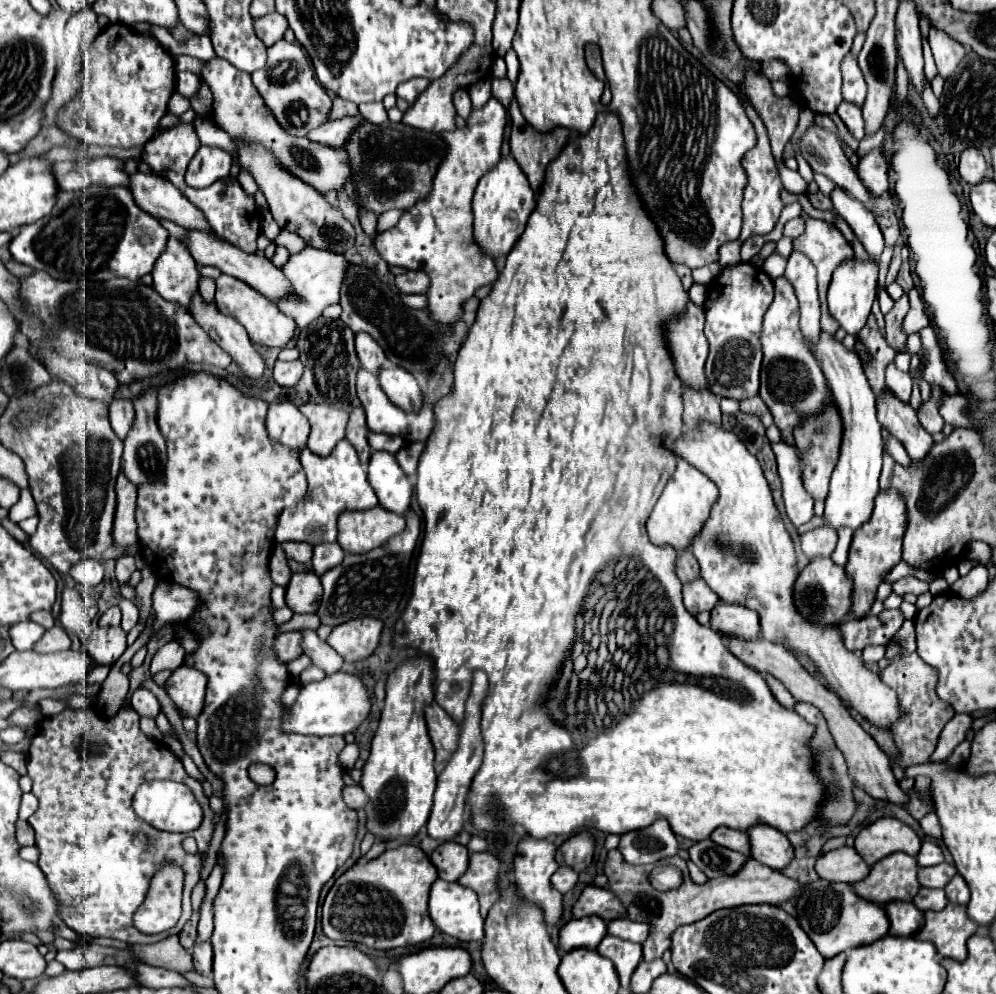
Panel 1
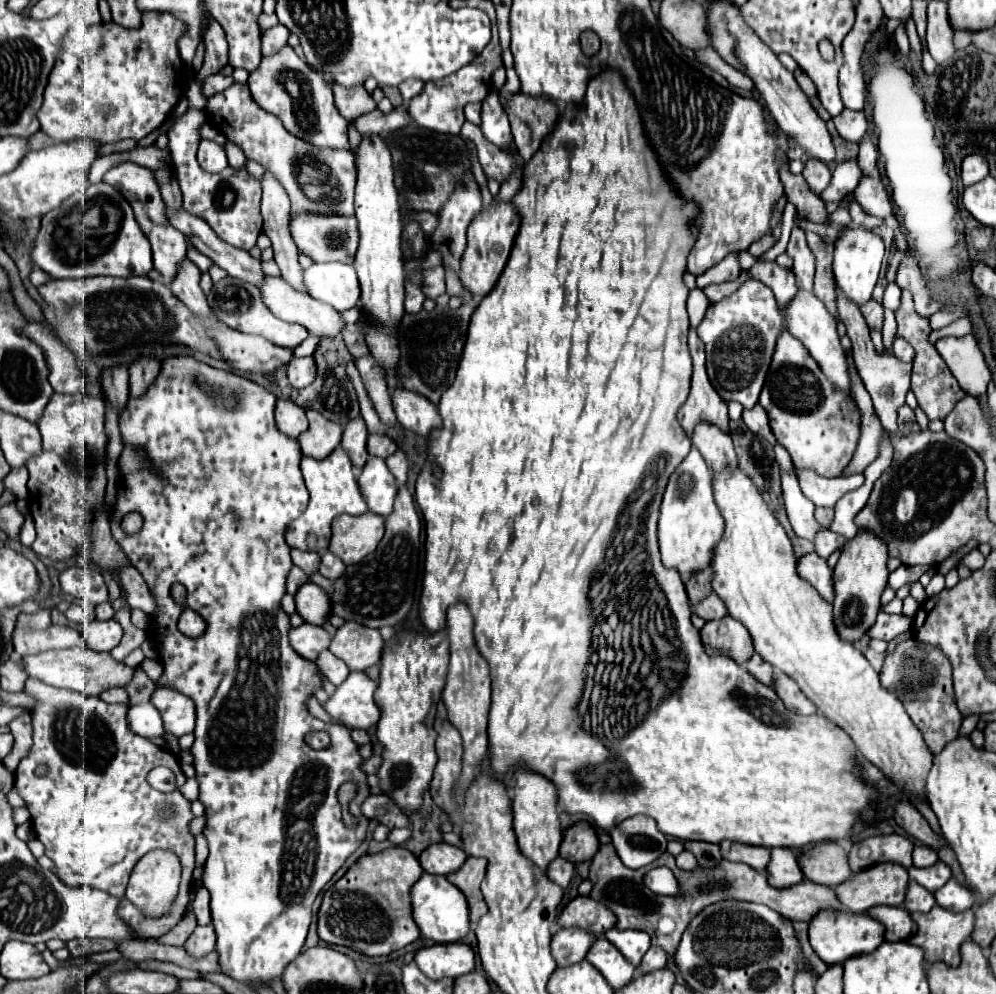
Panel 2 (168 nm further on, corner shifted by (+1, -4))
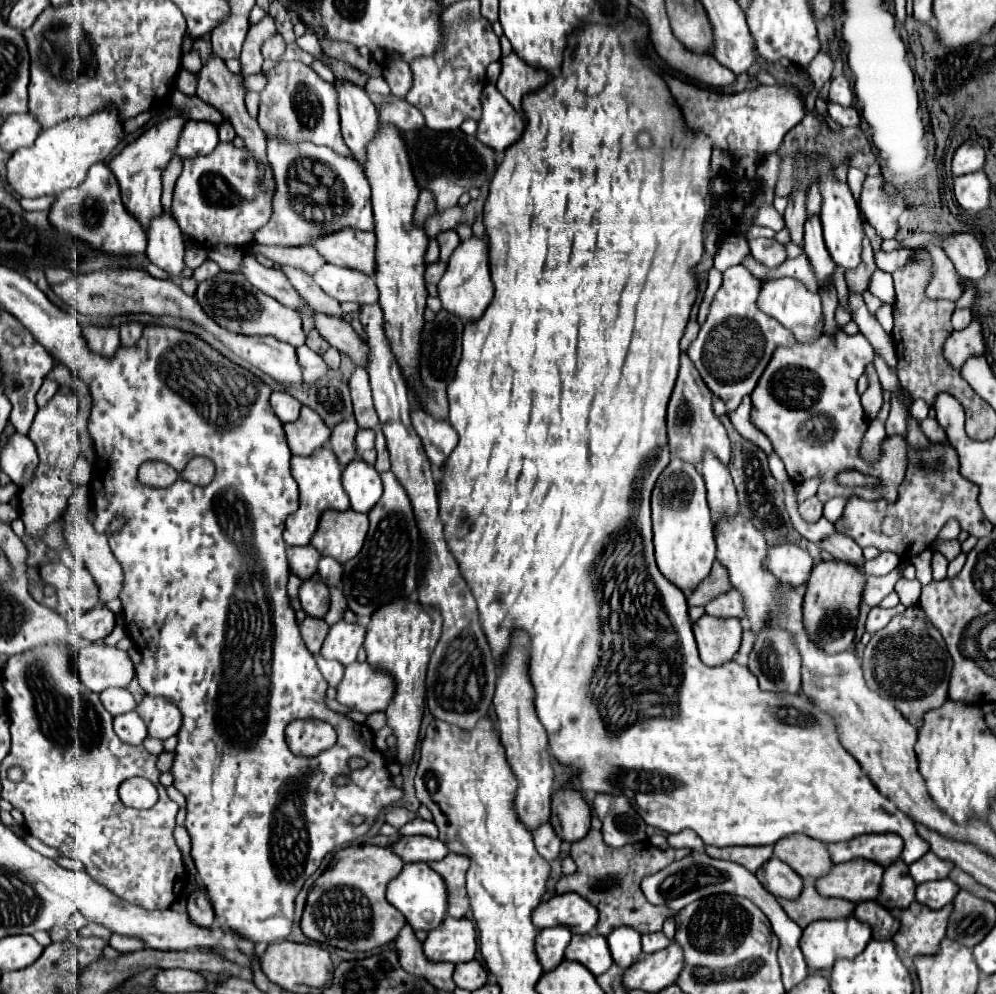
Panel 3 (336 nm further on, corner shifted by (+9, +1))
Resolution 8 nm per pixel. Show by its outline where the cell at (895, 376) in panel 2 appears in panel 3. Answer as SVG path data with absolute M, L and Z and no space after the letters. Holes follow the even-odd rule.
M817 215L809 217L805 223L805 239L803 239L803 249L817 273L819 283L825 279L831 279L833 271L835 271L835 261L831 259L825 241L823 241L823 229L821 229L821 221Z

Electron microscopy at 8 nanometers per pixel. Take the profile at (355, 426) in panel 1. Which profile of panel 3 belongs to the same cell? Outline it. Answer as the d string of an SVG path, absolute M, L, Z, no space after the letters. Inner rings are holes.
M353 417L333 427L329 445L331 445L333 453L337 455L341 469L345 469L347 463L351 459L355 459L355 435L357 435L357 429L359 427L357 427L357 423L355 423Z

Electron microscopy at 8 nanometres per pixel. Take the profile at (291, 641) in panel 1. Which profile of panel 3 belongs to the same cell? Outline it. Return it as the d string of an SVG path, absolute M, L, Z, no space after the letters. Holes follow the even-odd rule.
M307 617L301 625L301 637L307 645L307 649L311 653L319 653L323 641L325 641L325 635L329 633L329 625L323 621L323 619L317 619L317 617Z

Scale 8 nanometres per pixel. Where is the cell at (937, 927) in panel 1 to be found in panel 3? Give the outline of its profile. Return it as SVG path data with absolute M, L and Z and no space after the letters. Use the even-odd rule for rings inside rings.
M913 901L907 909L893 909L891 915L901 921L899 931L893 937L897 955L901 959L915 955L935 955L939 951L941 939L945 937L949 913L951 905L933 911L917 901Z

